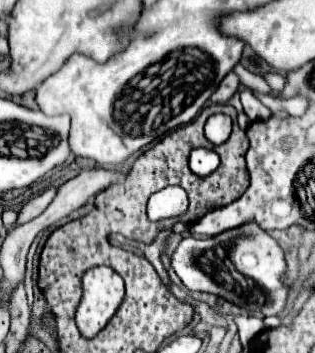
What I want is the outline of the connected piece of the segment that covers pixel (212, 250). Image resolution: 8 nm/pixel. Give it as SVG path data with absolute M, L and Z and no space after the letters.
M255 223L207 239L185 237L175 251L171 265L189 291L213 293L245 311L261 311L263 315L277 315L285 307L289 289L281 283L281 275L285 273L283 249Z

